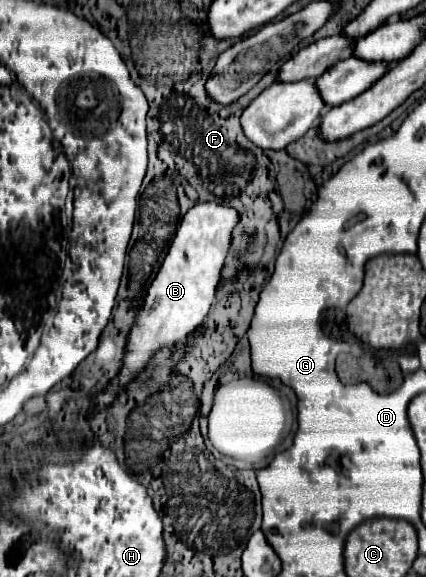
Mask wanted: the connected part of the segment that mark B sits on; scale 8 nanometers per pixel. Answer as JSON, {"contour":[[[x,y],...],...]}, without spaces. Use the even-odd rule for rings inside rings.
{"contour":[[[197,203],[193,209],[185,213],[173,237],[169,253],[151,287],[147,289],[143,305],[135,317],[133,329],[129,333],[129,349],[123,361],[123,369],[117,375],[117,379],[113,379],[111,385],[95,399],[95,407],[109,407],[113,399],[121,393],[121,389],[113,387],[117,385],[117,381],[127,385],[127,381],[131,381],[145,367],[145,363],[157,349],[185,339],[193,329],[197,329],[203,323],[215,299],[215,287],[237,221],[239,215],[235,209],[217,203]]]}

